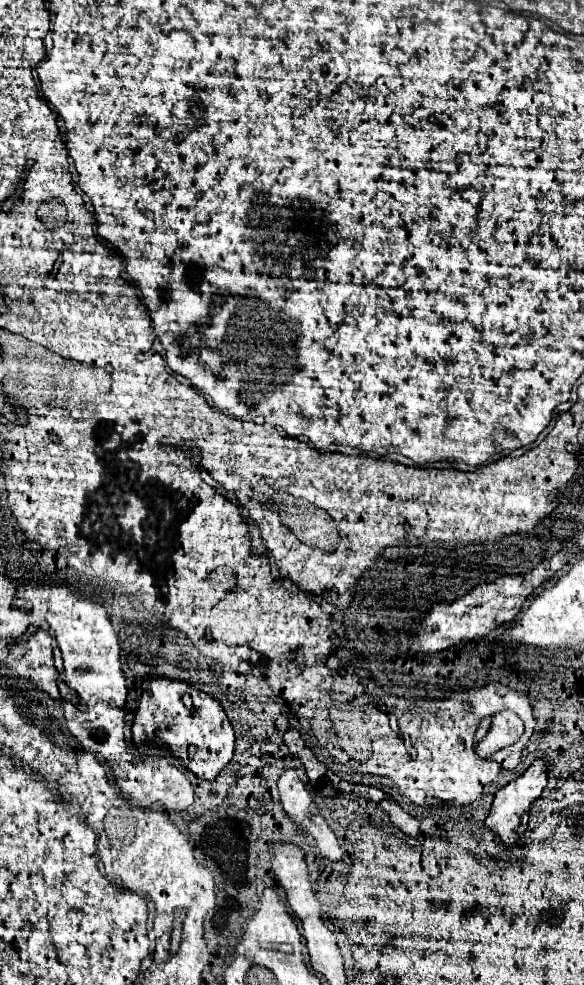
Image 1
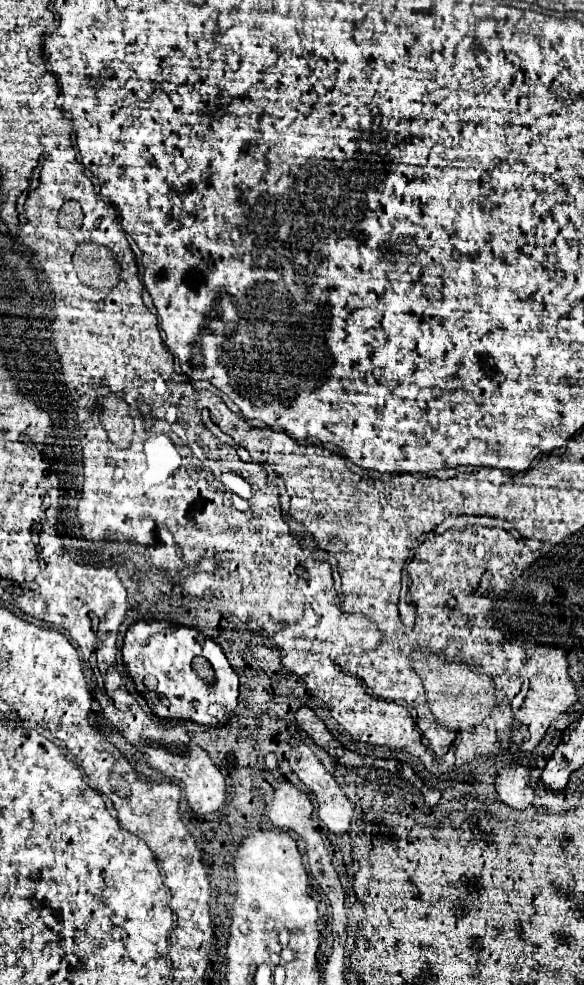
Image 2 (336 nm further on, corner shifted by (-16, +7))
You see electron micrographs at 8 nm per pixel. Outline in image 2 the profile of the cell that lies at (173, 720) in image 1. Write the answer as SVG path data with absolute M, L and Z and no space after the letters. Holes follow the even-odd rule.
M140 620L128 628L122 654L126 670L146 686L146 700L158 718L184 718L208 728L220 728L232 718L238 706L238 676L222 648L198 630L164 620ZM194 656L216 658L216 682L212 686L200 680L192 670Z

